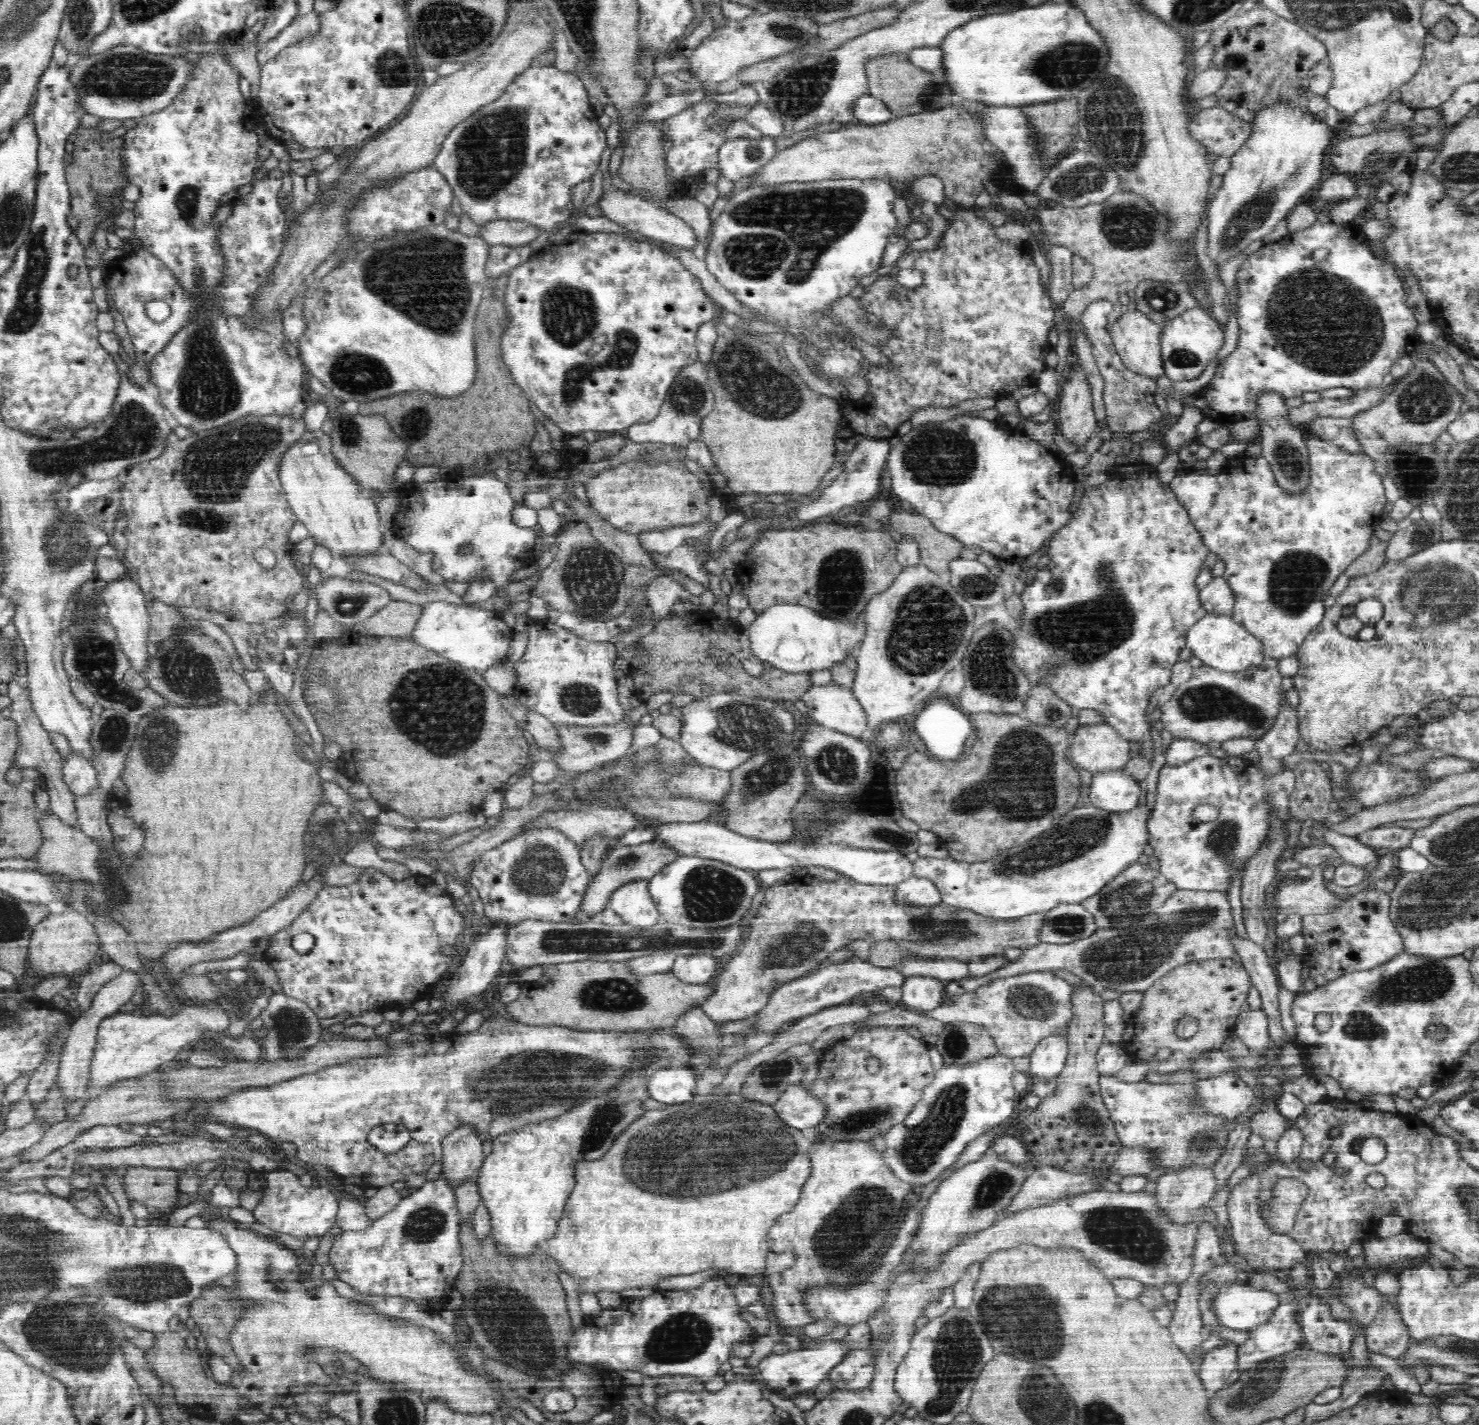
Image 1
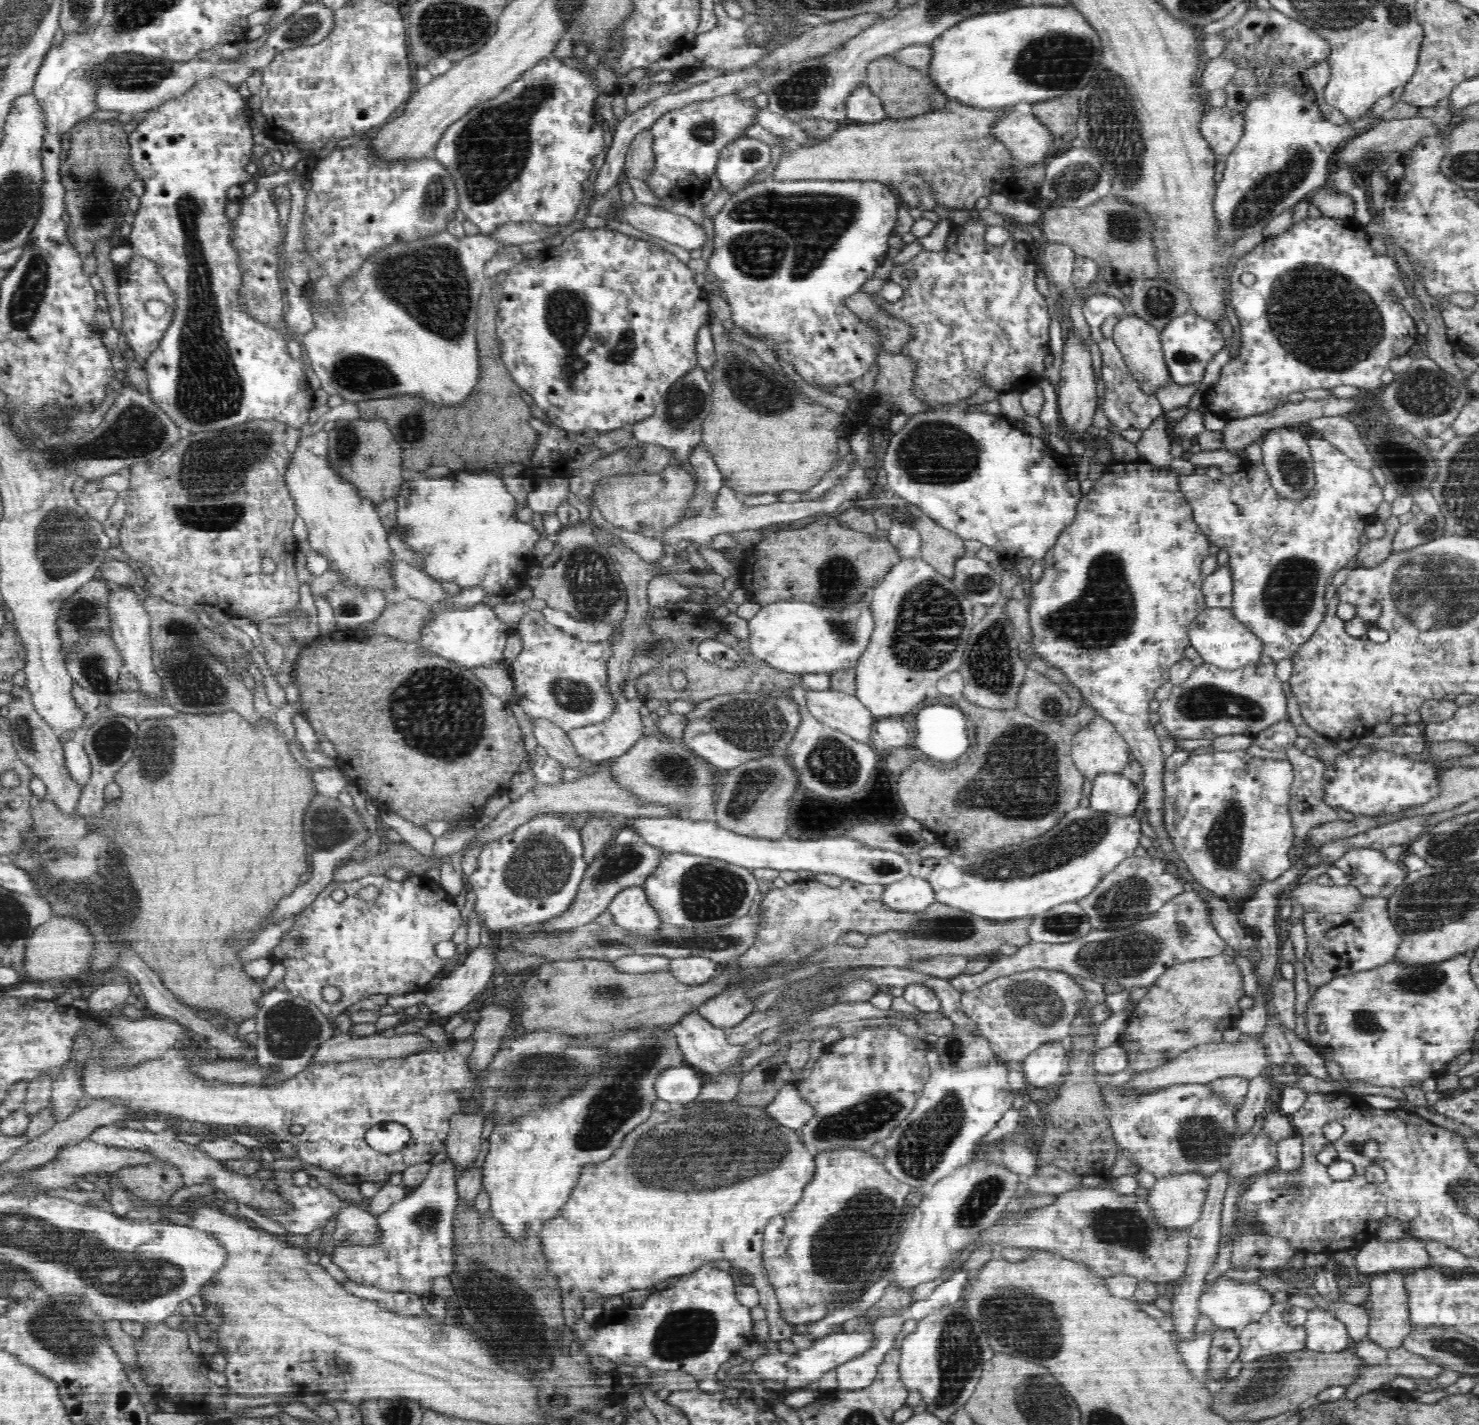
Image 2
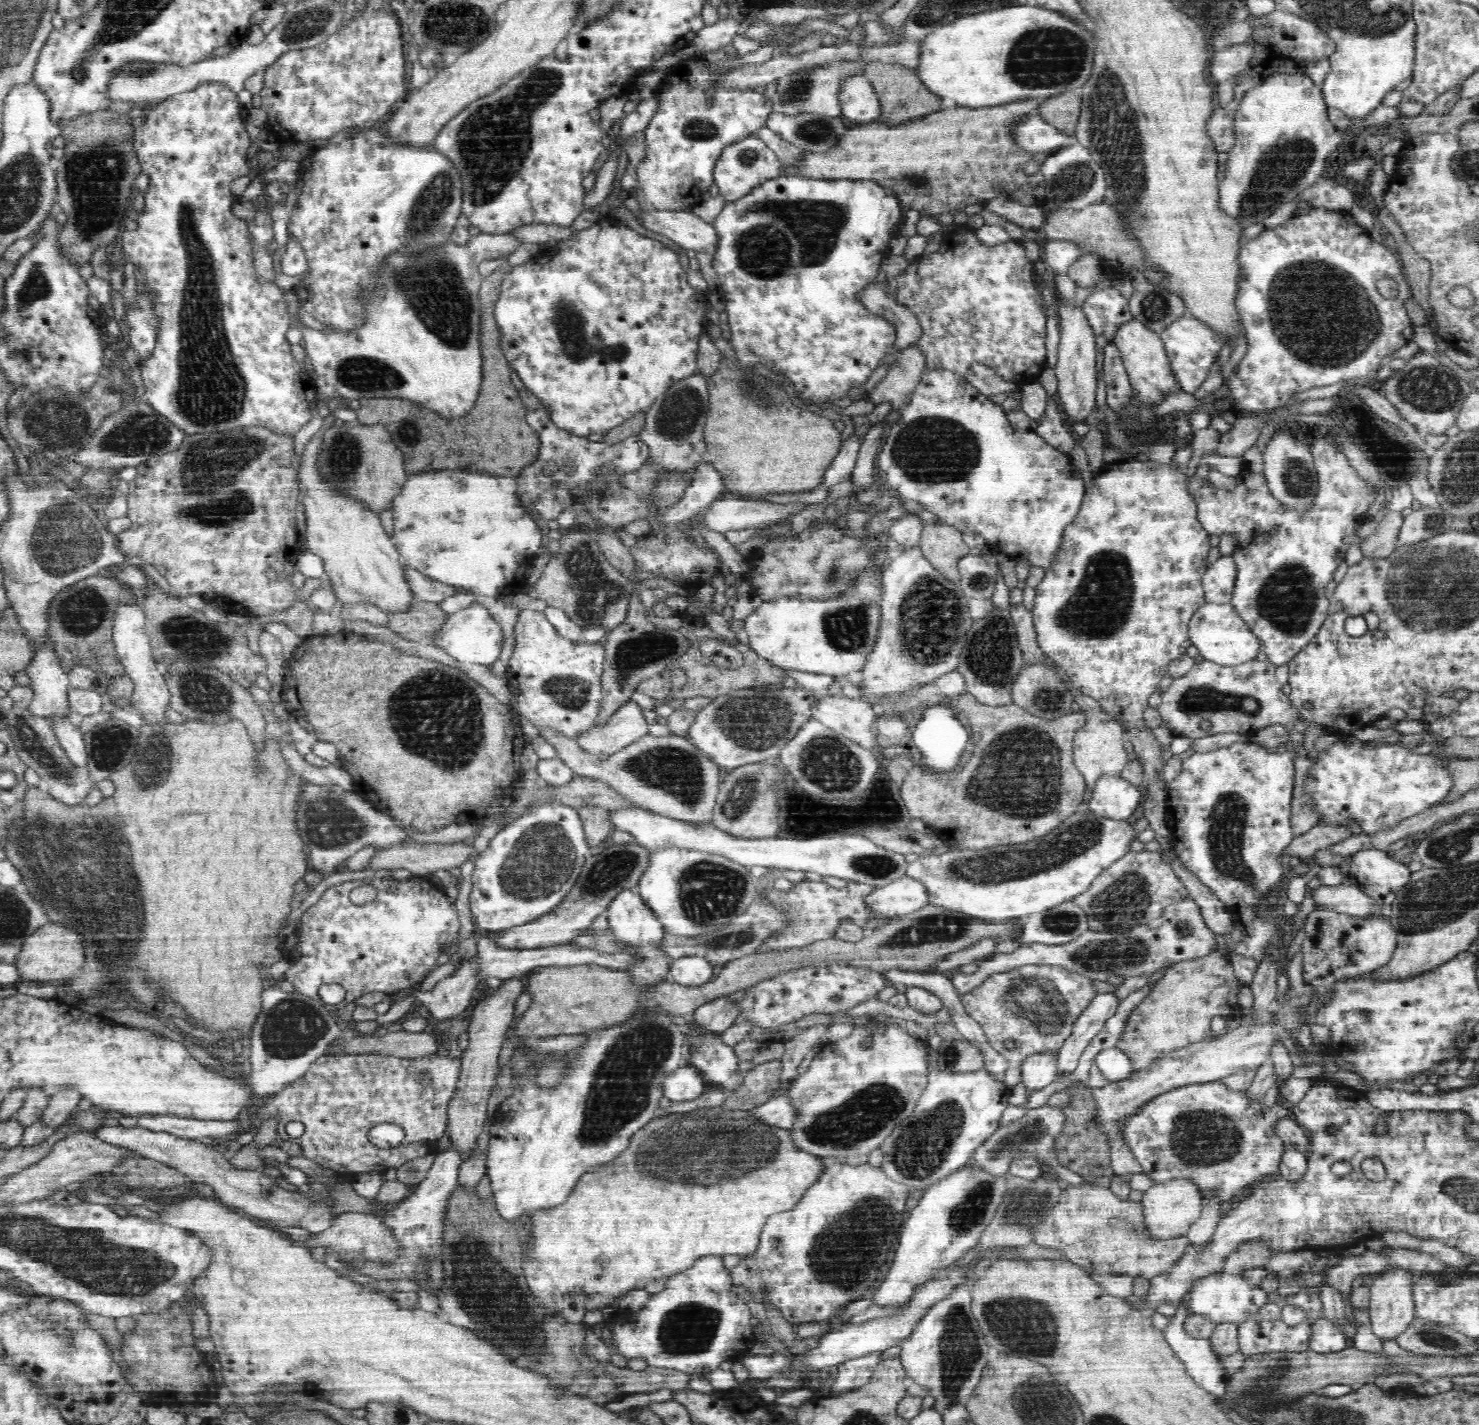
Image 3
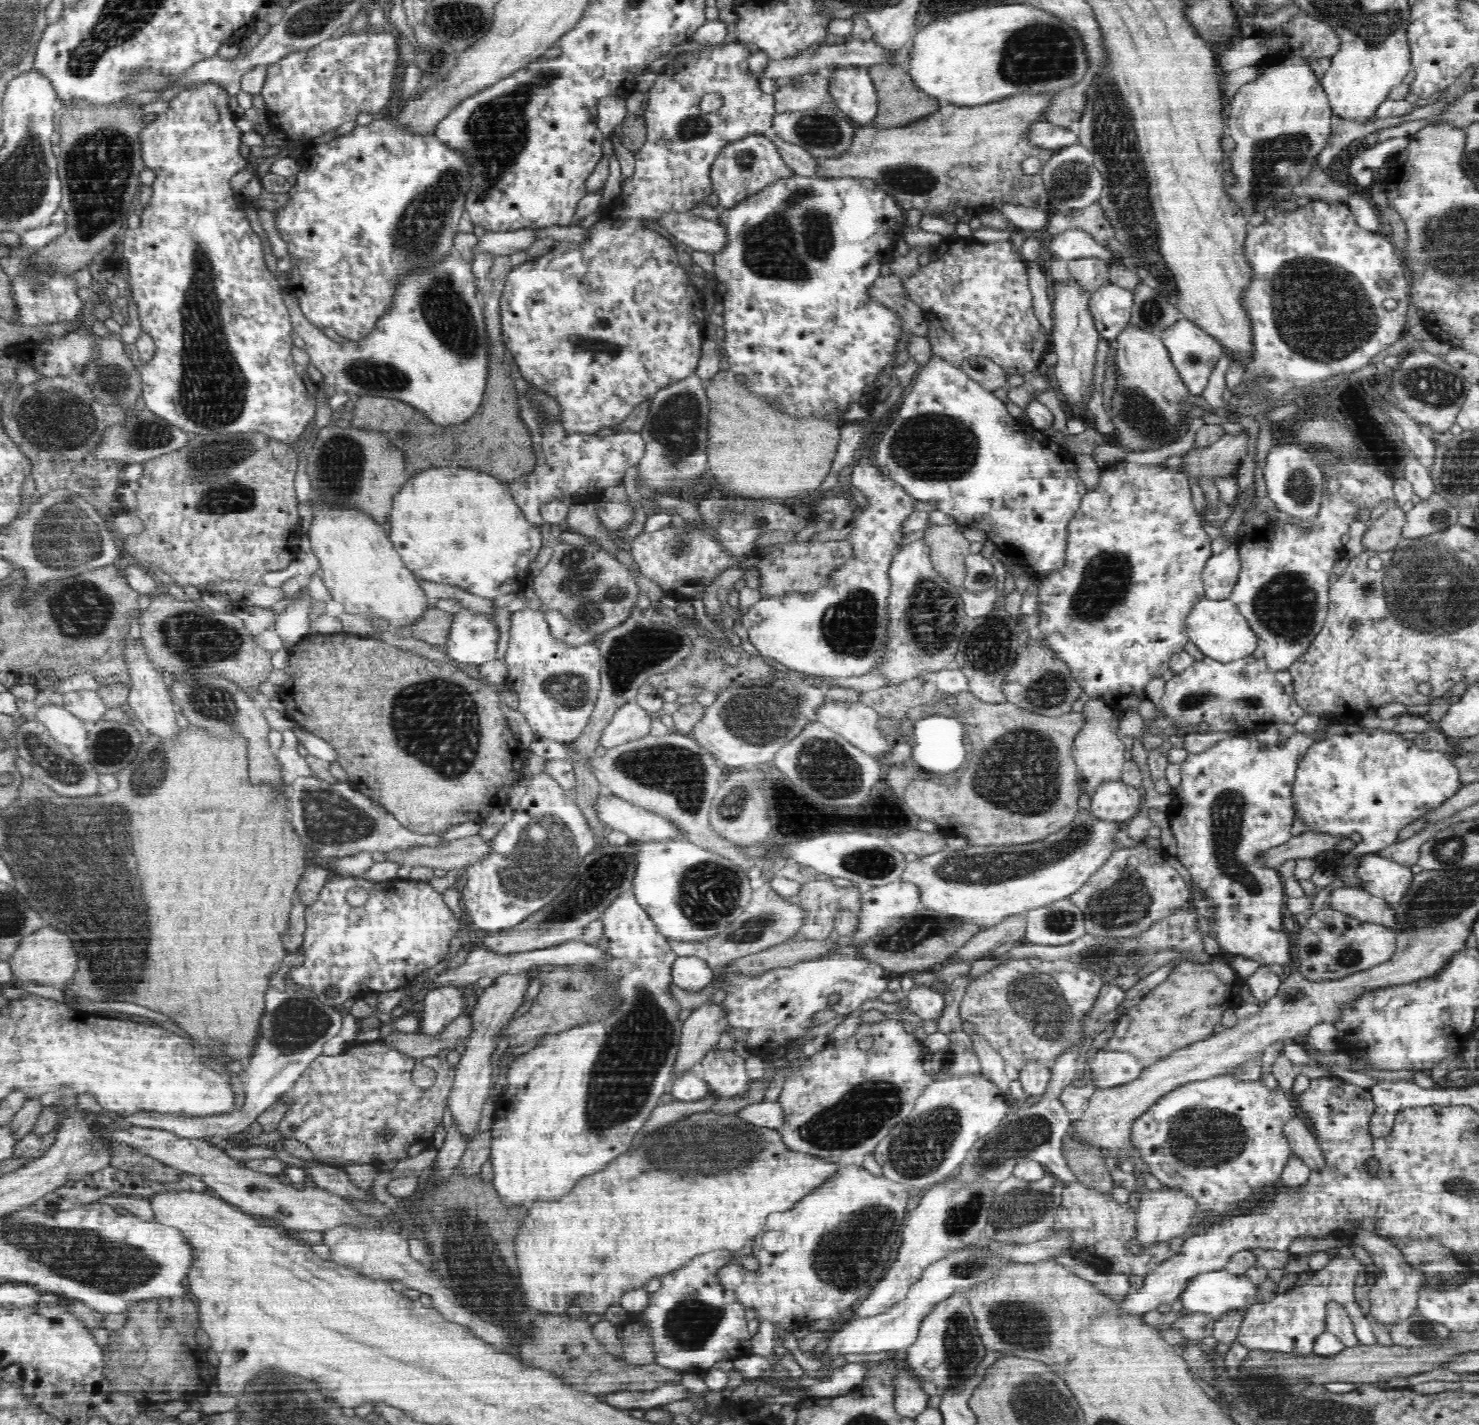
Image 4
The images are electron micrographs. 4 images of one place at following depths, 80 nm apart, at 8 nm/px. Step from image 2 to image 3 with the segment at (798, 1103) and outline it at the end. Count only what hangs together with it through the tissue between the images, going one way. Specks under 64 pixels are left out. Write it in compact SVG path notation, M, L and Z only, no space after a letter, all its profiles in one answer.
M784 1085L779 1095L770 1098L768 1102L764 1102L764 1104L760 1104L760 1106L756 1106L756 1108L752 1110L754 1117L760 1119L762 1123L766 1122L778 1128L788 1130L794 1128L794 1105L786 1096L787 1089L788 1085Z

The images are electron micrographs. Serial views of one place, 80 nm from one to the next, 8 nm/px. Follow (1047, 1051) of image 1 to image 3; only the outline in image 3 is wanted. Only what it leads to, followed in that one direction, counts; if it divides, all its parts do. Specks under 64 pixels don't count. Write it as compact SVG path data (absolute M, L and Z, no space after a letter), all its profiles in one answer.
M1056 1054L1030 1055L1021 1064L1022 1084L1027 1090L1038 1090L1052 1084L1058 1072Z

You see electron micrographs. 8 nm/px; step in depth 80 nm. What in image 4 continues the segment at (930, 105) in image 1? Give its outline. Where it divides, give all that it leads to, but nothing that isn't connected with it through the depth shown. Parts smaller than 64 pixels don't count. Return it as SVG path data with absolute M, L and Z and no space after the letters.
M886 63L869 66L868 69L877 92L878 101L878 112L870 123L874 128L886 130L908 125L932 115L939 109L939 100L918 90L903 66Z

